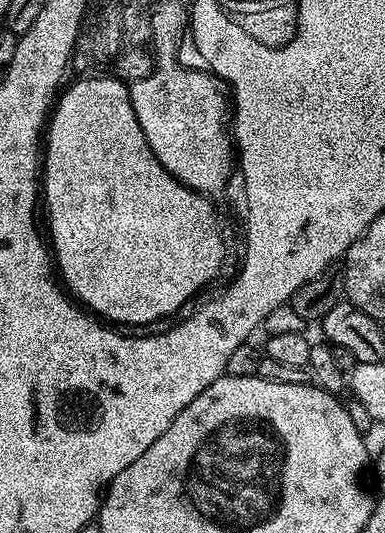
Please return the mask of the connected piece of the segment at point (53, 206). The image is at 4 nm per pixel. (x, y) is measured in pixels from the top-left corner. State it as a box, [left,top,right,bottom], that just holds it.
[44,74,228,325]

